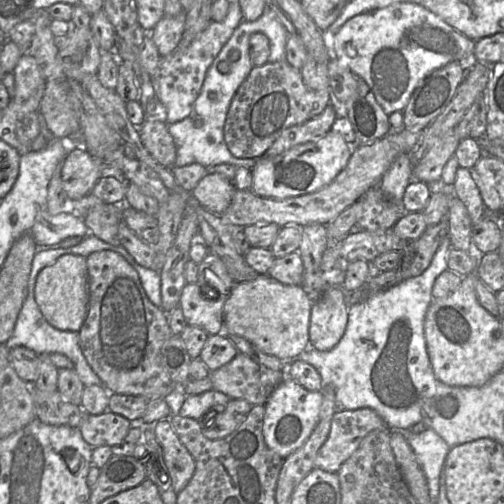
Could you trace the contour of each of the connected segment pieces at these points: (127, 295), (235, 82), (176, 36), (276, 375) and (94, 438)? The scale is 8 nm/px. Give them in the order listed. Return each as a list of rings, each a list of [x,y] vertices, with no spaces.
[[[111,250],[86,257],[88,309],[78,332],[80,347],[109,393],[165,398],[177,385],[163,365],[162,346],[173,335],[168,315],[147,297],[136,270]]]
[[[266,8],[257,20],[242,20],[209,67],[201,92],[194,103],[194,115],[168,125],[168,131],[176,145],[174,166],[183,167],[198,163],[207,168],[226,163],[252,169],[258,163],[260,158],[237,158],[232,155],[224,139],[224,125],[232,99],[254,68],[249,54],[249,40],[254,33],[263,33],[269,39],[268,62],[284,60],[288,33],[274,11]]]
[[[186,11],[177,16],[164,16],[149,32],[161,57],[169,55],[179,44],[184,31]]]
[[[238,353],[230,362],[211,371],[209,377],[213,390],[222,392],[231,399],[243,399],[251,405],[265,405],[272,392],[284,381],[286,372],[272,370],[255,362],[244,353]]]
[[[107,410],[100,415],[84,413],[79,429],[91,447],[113,447],[123,442],[132,424],[127,418]]]

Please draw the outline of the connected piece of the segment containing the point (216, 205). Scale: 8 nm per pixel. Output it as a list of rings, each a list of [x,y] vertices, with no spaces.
[[[220,173],[204,176],[191,191],[201,207],[216,215],[223,214],[231,204],[236,188]]]

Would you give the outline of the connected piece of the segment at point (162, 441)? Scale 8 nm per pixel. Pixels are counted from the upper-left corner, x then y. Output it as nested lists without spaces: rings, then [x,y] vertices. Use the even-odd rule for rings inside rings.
[[[170,418],[154,425],[155,436],[163,451],[164,463],[171,475],[176,493],[182,491],[195,472],[195,461],[173,430]]]

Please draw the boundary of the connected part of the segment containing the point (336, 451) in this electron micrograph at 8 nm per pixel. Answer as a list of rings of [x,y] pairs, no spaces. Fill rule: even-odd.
[[[338,408],[328,438],[316,455],[314,468],[337,473],[370,432],[387,428],[386,422],[370,408]]]

